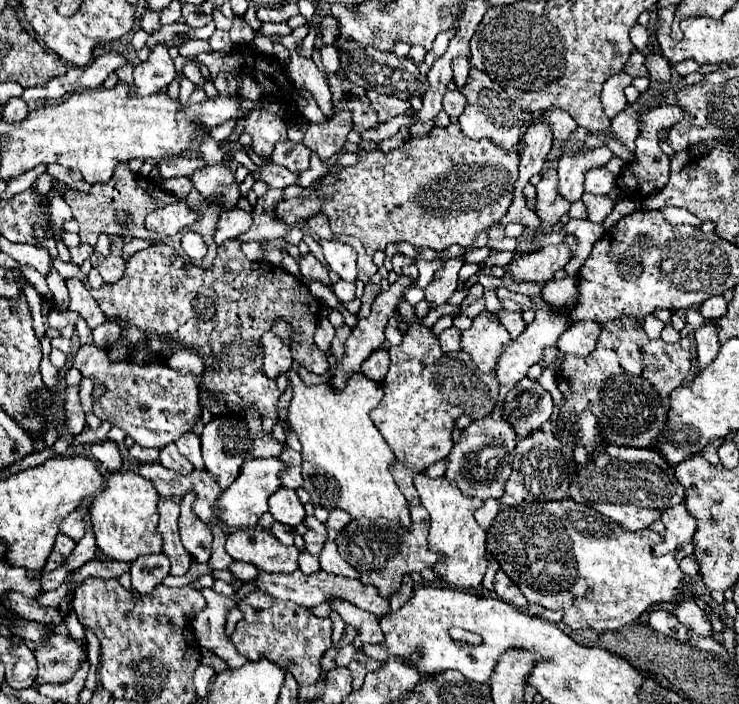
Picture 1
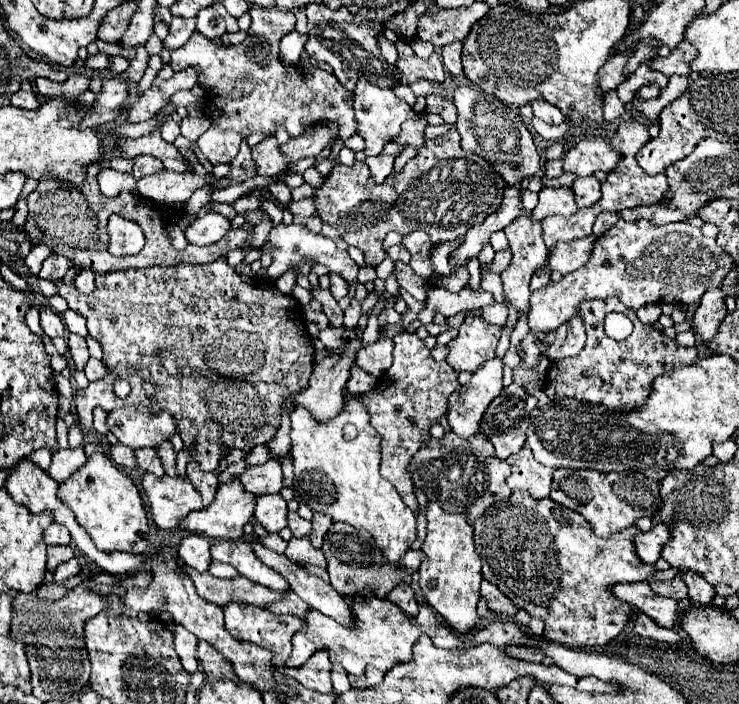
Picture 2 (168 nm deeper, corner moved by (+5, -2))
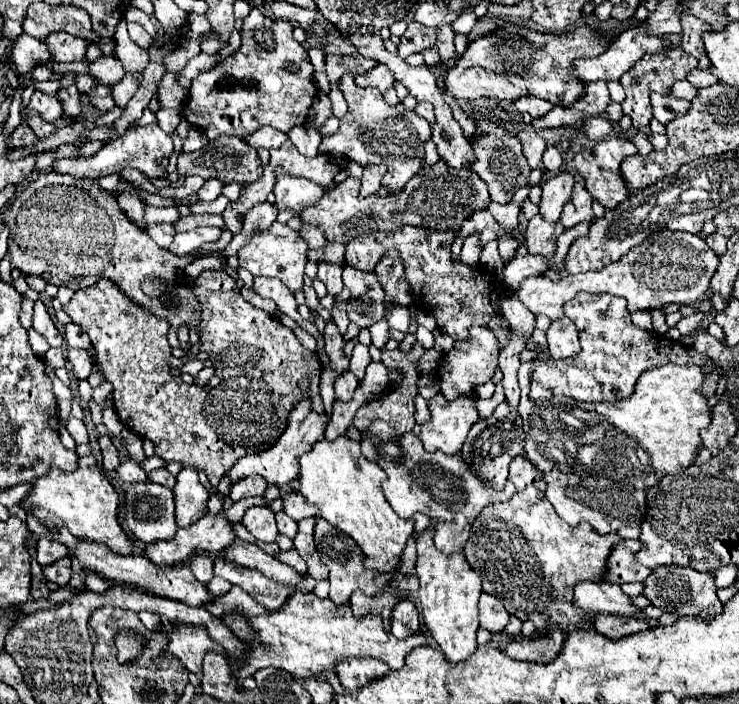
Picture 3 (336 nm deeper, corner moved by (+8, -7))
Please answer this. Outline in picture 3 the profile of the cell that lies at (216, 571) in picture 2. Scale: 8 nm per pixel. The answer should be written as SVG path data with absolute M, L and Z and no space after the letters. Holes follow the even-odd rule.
M214 577L210 583L208 583L208 589L216 595L216 597L220 597L220 595L226 595L228 591L230 591L230 583L226 581L226 579L220 579L220 577Z

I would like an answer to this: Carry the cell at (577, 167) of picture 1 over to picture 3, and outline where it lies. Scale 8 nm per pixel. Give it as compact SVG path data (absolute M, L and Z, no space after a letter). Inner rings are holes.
M538 213L532 219L528 219L526 227L526 249L528 253L542 253L542 255L552 255L554 253L554 239L564 233L564 227L560 221L550 223L544 221L544 217Z

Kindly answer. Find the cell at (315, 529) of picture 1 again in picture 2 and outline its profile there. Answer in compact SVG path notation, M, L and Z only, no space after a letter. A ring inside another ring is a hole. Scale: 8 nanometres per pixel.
M289 512L287 514L287 526L289 526L289 530L293 532L295 538L307 536L311 532L311 522L309 520L303 520L297 512Z

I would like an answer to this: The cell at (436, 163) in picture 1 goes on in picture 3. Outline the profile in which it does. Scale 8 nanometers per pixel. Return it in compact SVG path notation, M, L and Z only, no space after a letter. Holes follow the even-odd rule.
M444 159L436 161L434 165L428 165L422 161L420 173L412 177L402 191L394 195L380 197L378 193L360 199L360 181L348 177L346 181L338 183L332 191L328 191L316 205L310 209L304 209L300 213L304 223L316 225L324 237L330 243L348 243L352 237L362 235L362 233L374 233L374 231L384 231L384 233L396 233L402 225L414 225L414 227L428 227L428 229L460 229L462 223L472 217L472 213L482 211L490 205L490 193L480 175L476 175L472 169L454 169L446 165Z

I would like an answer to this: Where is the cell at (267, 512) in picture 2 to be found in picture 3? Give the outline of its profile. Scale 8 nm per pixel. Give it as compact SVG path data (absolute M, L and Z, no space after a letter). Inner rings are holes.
M250 507L244 513L242 525L258 539L258 541L276 541L278 527L274 521L274 511L270 507Z

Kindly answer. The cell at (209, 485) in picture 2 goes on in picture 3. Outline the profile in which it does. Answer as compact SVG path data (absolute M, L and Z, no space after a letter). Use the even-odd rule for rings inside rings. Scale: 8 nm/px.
M182 469L172 489L176 493L176 523L178 527L194 525L208 511L208 491L198 481L198 473Z

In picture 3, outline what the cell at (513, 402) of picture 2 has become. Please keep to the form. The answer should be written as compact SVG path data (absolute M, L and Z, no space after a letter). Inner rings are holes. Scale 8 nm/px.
M504 401L494 409L490 417L480 419L478 423L472 425L468 439L462 447L462 457L468 461L468 465L478 469L482 477L490 479L496 485L496 489L504 489L504 483L508 479L508 465L516 455L522 453L522 449L524 449L522 417L514 415L508 401Z

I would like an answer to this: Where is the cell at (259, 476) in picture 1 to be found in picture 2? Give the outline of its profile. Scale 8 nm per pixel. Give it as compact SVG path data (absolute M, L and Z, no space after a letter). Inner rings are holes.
M233 480L231 484L219 486L219 490L215 494L215 500L213 500L213 504L209 508L191 512L183 520L179 520L177 528L185 530L185 532L195 532L195 534L201 534L201 536L209 536L211 540L221 540L221 538L223 540L239 540L241 534L243 534L243 526L253 516L255 502L257 502L255 494L245 492L243 486L239 484L239 480Z

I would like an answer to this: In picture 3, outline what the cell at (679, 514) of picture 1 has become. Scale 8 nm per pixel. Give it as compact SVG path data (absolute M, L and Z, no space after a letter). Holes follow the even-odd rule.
M622 539L616 549L612 549L612 557L608 559L608 577L606 581L616 583L634 583L644 581L650 575L650 569L636 561L636 553L642 549L642 541L638 539Z

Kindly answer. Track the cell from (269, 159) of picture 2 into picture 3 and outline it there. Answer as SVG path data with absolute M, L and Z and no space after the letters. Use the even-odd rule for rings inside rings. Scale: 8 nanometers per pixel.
M222 137L216 141L210 141L202 149L194 153L180 153L178 155L178 175L200 175L204 179L208 177L220 177L224 183L252 183L262 177L262 161L254 147L250 147L244 139L238 137Z

